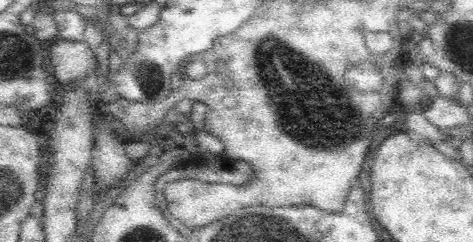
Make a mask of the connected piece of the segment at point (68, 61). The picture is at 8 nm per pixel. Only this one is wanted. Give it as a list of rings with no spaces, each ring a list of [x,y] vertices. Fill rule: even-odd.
[[[53,40],[49,46],[49,66],[51,74],[55,72],[55,78],[61,84],[75,84],[77,80],[83,80],[91,76],[99,62],[97,52],[91,50],[85,40]]]

